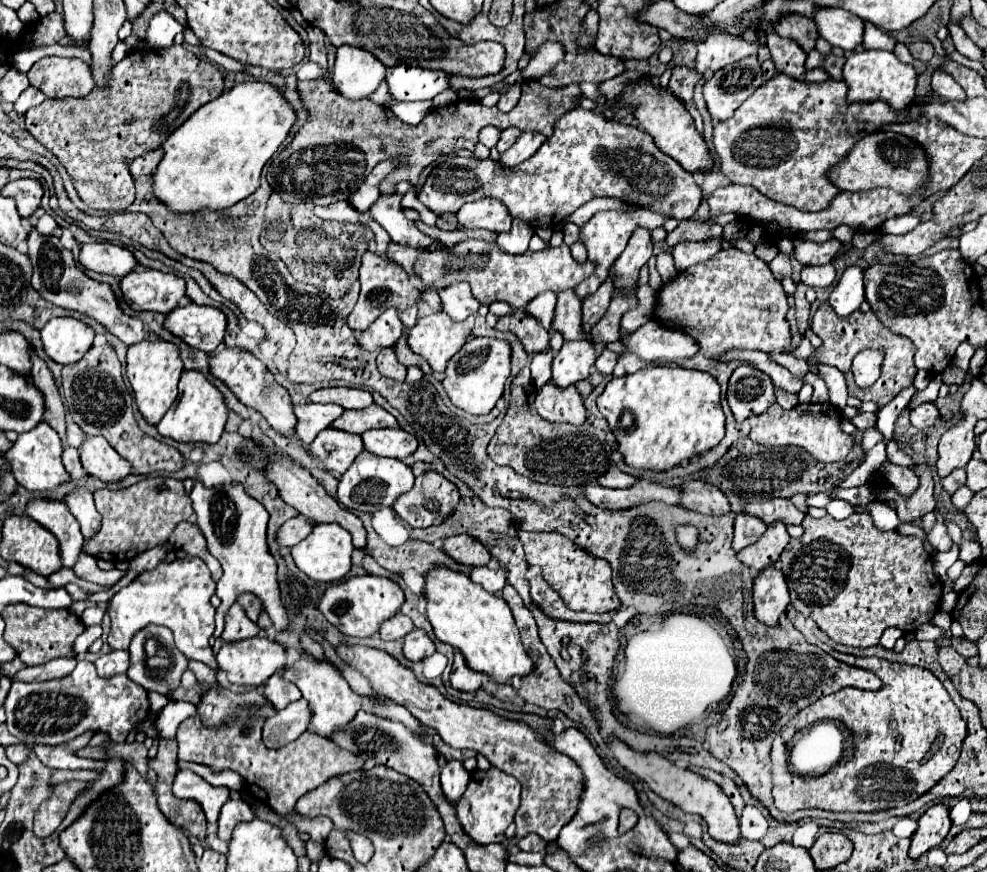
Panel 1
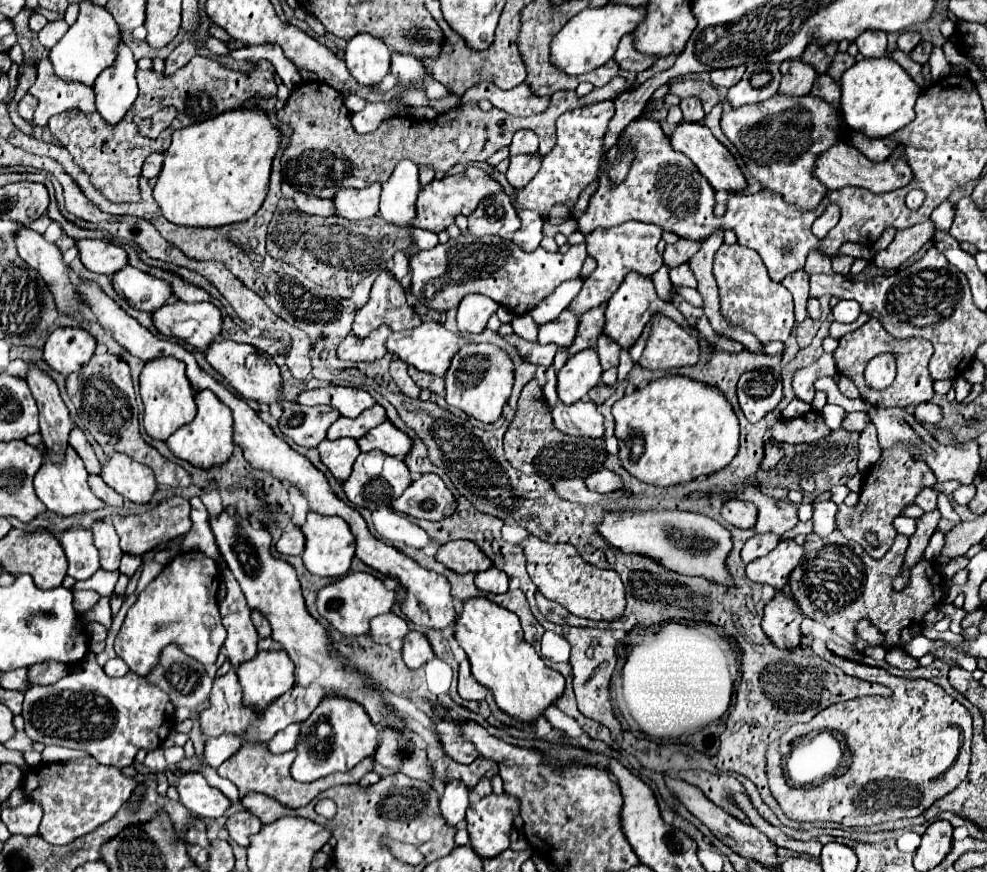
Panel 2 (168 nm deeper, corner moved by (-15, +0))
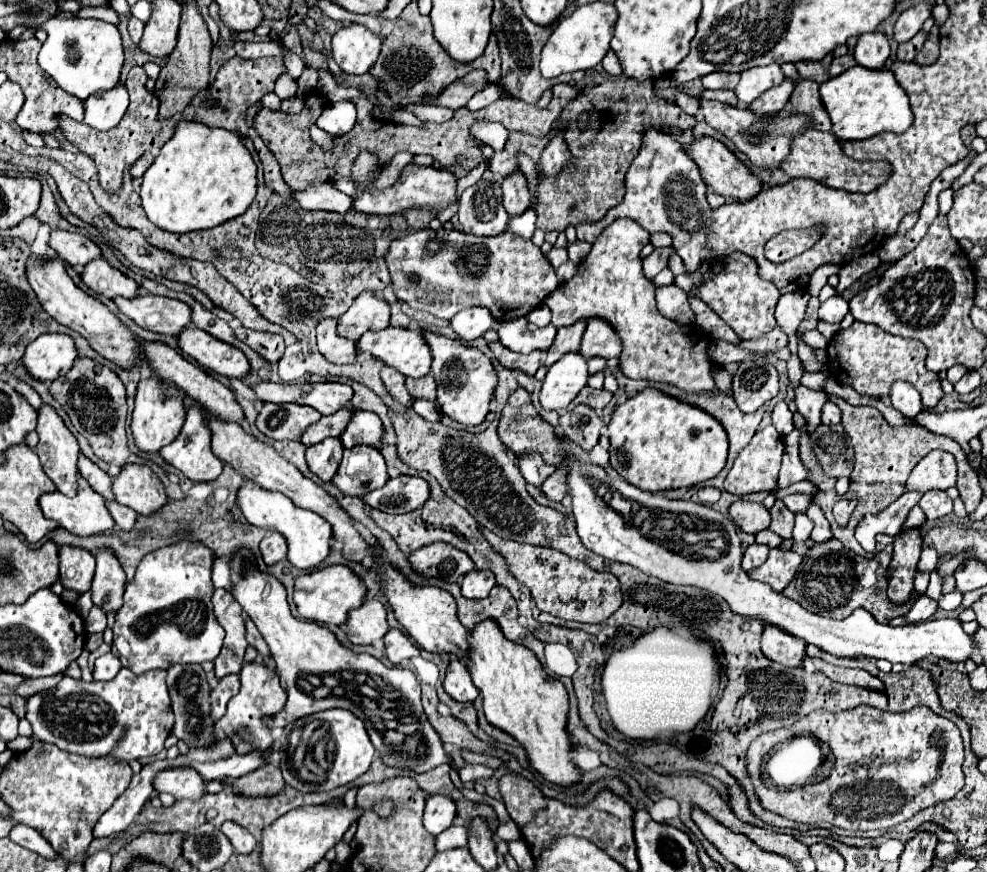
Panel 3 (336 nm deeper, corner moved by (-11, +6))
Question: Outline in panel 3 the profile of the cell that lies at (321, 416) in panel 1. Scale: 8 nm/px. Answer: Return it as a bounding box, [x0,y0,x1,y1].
[255,404,321,440]

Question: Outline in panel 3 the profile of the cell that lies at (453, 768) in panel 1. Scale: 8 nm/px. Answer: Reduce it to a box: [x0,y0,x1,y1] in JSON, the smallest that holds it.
[423,796,455,836]

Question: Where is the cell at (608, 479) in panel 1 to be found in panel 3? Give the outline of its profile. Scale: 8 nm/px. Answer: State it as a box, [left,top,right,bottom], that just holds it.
[539,468,567,502]

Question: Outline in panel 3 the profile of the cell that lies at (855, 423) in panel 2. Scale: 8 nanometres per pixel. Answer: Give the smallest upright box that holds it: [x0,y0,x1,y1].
[821,402,841,424]

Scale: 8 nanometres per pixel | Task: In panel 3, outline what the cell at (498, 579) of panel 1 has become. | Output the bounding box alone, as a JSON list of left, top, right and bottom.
[461,570,495,598]

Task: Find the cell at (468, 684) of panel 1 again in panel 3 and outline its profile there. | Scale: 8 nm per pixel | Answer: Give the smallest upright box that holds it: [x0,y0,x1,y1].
[443,660,479,702]

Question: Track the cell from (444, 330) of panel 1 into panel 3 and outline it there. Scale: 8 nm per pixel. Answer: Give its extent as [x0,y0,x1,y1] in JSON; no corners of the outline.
[357,326,431,378]

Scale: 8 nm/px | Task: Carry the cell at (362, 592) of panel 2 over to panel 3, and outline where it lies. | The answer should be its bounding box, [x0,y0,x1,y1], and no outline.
[293,564,365,626]

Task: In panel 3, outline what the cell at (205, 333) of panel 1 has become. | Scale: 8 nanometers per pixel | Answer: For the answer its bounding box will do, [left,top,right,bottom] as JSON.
[113,294,191,336]

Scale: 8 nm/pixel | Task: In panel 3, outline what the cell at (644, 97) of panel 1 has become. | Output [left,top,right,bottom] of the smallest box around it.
[687,138,763,202]

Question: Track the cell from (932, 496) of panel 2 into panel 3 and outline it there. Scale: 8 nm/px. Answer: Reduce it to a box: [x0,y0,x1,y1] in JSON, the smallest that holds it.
[919,490,953,520]

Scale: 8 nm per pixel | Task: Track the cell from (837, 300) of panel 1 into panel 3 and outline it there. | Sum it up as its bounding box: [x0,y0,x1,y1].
[819,296,849,324]

